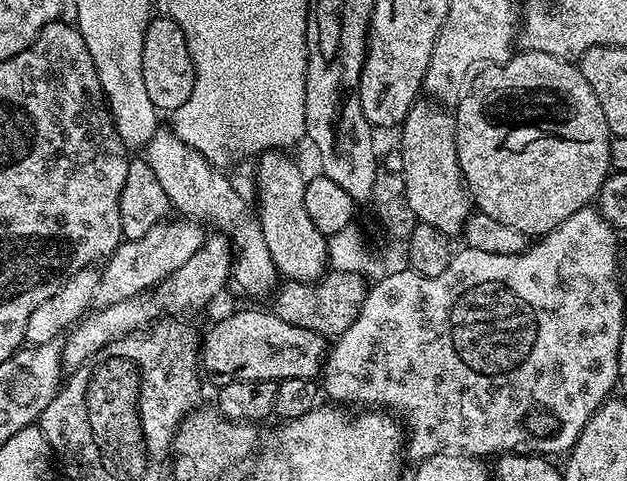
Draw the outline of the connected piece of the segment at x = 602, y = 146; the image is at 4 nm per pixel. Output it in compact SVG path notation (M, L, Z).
M522 49L520 53L514 53L506 62L486 65L468 83L467 89L456 103L457 110L455 109L457 151L459 152L459 168L461 175L465 177L465 187L469 190L472 205L480 213L492 216L495 220L500 220L503 224L507 224L510 228L515 228L527 236L540 236L551 233L559 224L563 224L563 220L567 220L572 214L579 212L596 199L605 178L611 173L609 165L611 135L607 128L607 116L603 116L603 108L599 108L599 100L595 96L595 92L591 92L591 84L587 84L580 65L538 50Z

